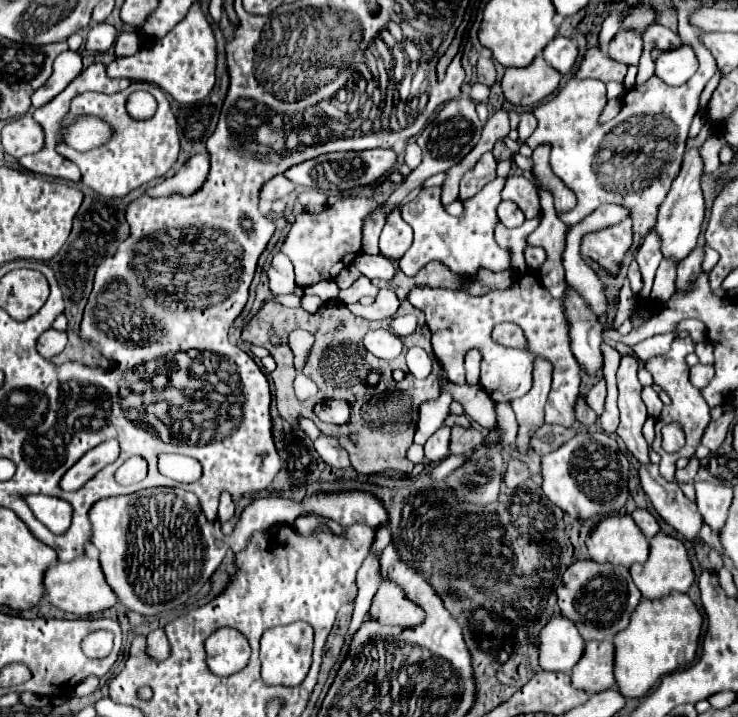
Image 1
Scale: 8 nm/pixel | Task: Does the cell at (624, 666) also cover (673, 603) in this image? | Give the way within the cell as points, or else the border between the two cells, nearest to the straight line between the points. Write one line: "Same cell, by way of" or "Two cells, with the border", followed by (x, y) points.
Same cell, by way of (651, 634)

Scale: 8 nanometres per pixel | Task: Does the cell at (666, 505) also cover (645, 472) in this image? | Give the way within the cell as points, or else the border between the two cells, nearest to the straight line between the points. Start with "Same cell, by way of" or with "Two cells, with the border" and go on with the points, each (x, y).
Same cell, by way of (650, 482)

